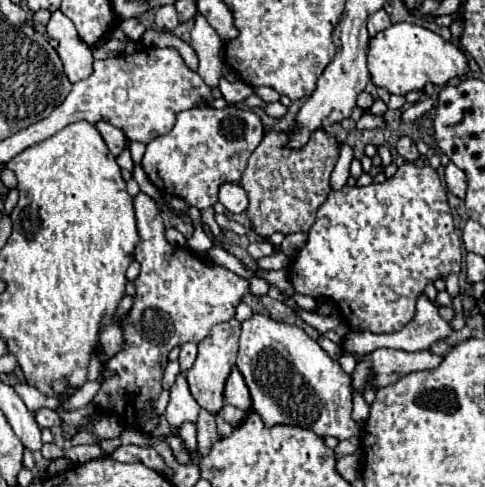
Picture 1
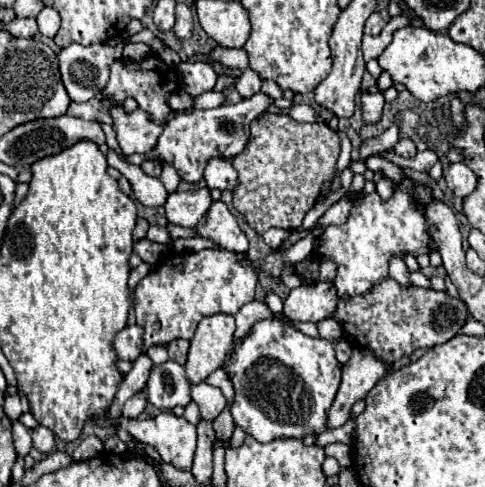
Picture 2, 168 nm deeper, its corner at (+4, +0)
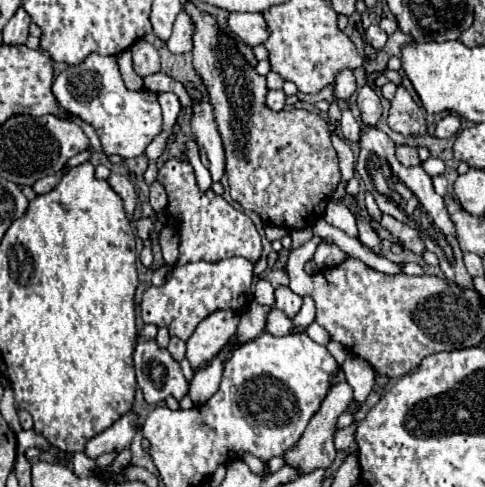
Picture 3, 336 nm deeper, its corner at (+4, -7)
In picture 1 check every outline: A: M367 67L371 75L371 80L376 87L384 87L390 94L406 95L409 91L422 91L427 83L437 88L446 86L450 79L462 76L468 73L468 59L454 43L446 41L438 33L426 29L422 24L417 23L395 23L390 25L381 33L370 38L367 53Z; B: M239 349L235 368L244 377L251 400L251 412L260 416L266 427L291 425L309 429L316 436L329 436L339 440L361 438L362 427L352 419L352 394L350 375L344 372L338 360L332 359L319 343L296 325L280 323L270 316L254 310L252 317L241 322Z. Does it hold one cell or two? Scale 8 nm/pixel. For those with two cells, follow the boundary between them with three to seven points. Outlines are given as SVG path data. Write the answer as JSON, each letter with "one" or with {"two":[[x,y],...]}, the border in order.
{"A":"one","B":"one"}

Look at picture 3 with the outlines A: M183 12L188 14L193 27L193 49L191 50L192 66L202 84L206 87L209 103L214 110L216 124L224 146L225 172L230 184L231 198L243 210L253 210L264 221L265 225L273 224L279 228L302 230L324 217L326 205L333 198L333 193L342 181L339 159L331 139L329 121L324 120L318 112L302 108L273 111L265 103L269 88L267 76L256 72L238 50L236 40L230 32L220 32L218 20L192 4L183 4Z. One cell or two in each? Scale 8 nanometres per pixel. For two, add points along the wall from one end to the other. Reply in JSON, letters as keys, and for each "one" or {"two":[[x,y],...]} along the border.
{"A":"one"}

